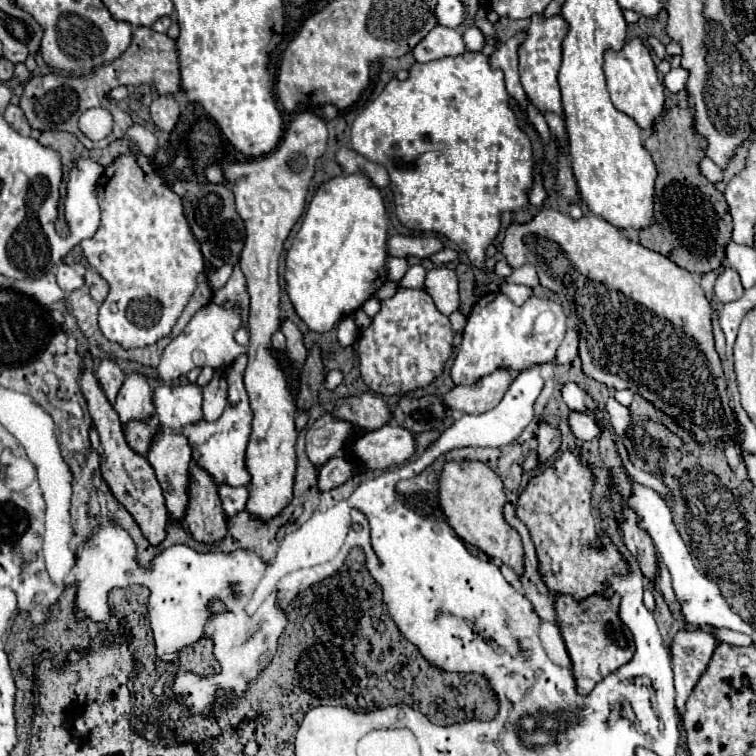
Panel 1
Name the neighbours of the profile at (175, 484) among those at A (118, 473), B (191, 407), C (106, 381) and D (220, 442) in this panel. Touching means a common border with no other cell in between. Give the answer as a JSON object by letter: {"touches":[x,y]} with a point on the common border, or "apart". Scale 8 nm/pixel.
{"A":{"touches":[160,486]},"B":{"touches":[170,430]},"C":"apart","D":{"touches":[188,443]}}

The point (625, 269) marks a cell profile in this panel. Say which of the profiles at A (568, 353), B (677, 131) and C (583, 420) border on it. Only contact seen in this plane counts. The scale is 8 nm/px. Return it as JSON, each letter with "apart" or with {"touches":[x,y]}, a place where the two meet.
{"A":{"touches":[578,340]},"B":{"touches":[668,259]},"C":"apart"}

